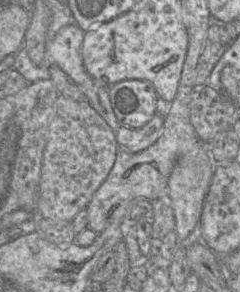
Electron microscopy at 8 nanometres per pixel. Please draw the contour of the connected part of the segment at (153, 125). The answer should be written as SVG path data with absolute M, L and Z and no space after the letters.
M155 114L153 118L141 128L129 128L120 125L116 132L116 139L119 146L130 153L141 152L159 138L163 129L165 118Z

